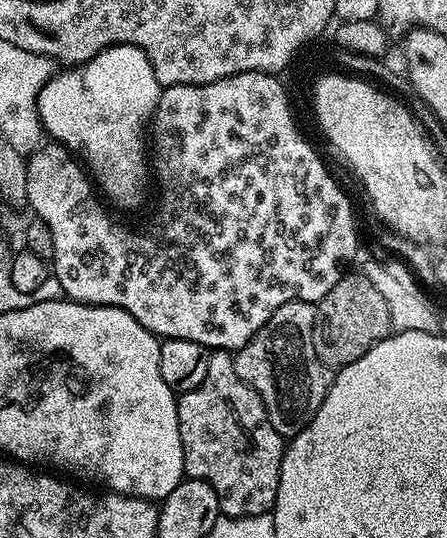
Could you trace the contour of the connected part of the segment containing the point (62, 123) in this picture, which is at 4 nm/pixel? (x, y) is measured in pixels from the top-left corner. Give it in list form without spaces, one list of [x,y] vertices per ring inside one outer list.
[[[113,45],[94,60],[69,68],[64,71],[68,73],[53,76],[44,85],[44,101],[40,101],[40,109],[44,109],[42,128],[51,140],[64,137],[68,145],[76,145],[92,161],[92,169],[100,173],[100,181],[104,181],[112,157],[120,157],[120,153],[136,157],[136,165],[140,165],[140,141],[136,141],[136,133],[145,129],[151,116],[158,83],[154,73],[148,73],[149,67],[146,55],[138,47]]]

